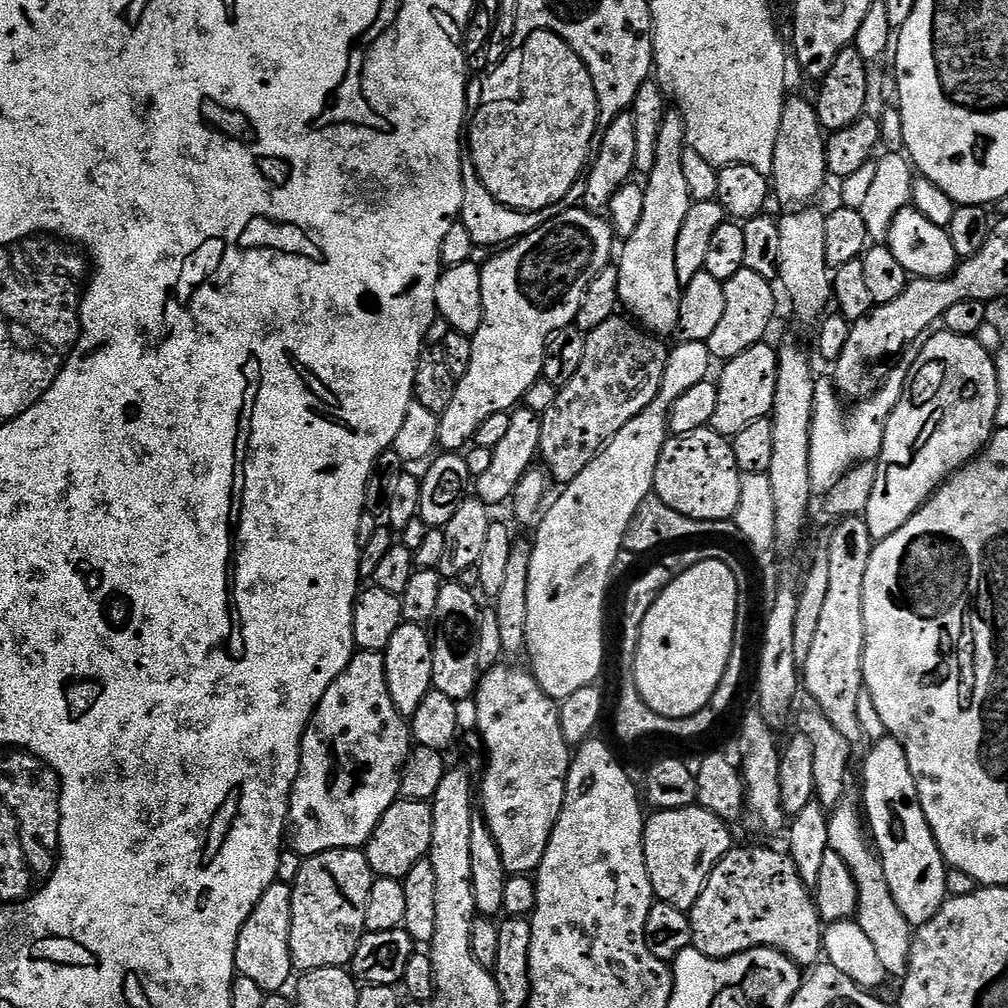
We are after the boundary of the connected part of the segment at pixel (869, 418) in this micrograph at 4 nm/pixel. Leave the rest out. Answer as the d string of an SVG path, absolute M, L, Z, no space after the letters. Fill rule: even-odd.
M889 378L885 380L880 389L874 395L868 397L867 400L859 401L855 405L856 408L849 414L848 420L844 417L845 405L842 403L842 397L836 390L835 383L831 379L816 380L816 389L814 390L814 410L812 411L812 433L810 434L810 486L812 487L813 497L823 498L827 493L834 489L834 485L856 464L875 461L879 457L882 450L882 438L886 430L886 422L890 418L890 414L894 410L894 406L898 406L898 402L904 396L906 387L905 381L897 378Z

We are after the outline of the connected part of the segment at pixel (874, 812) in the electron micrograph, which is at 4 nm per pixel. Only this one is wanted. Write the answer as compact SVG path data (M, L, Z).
M881 735L881 740L868 752L864 760L864 804L862 812L874 841L875 851L880 857L886 882L890 886L890 894L894 902L898 902L898 910L908 919L908 923L919 926L930 922L938 914L938 910L946 899L946 874L949 867L944 863L944 855L940 853L938 842L934 838L931 826L926 822L926 814L920 805L918 790L914 782L914 774L910 774L910 762L906 762L906 750L893 736Z

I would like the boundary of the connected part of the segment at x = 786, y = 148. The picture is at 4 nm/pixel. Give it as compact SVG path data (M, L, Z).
M785 99L782 122L778 126L778 142L774 142L774 166L770 188L784 206L804 206L820 192L824 180L829 179L826 162L825 129L820 127L818 114L811 103L804 100Z

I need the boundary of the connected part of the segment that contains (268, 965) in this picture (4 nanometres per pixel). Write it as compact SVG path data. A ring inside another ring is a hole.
M277 882L271 884L270 887L264 891L262 898L258 898L258 902L254 906L250 918L246 918L246 922L238 934L238 942L236 943L236 971L239 975L250 978L254 982L258 982L258 986L262 986L262 990L265 994L279 993L287 986L288 979L290 979L289 984L293 979L294 969L292 966L292 955L290 954L291 921L292 885Z

